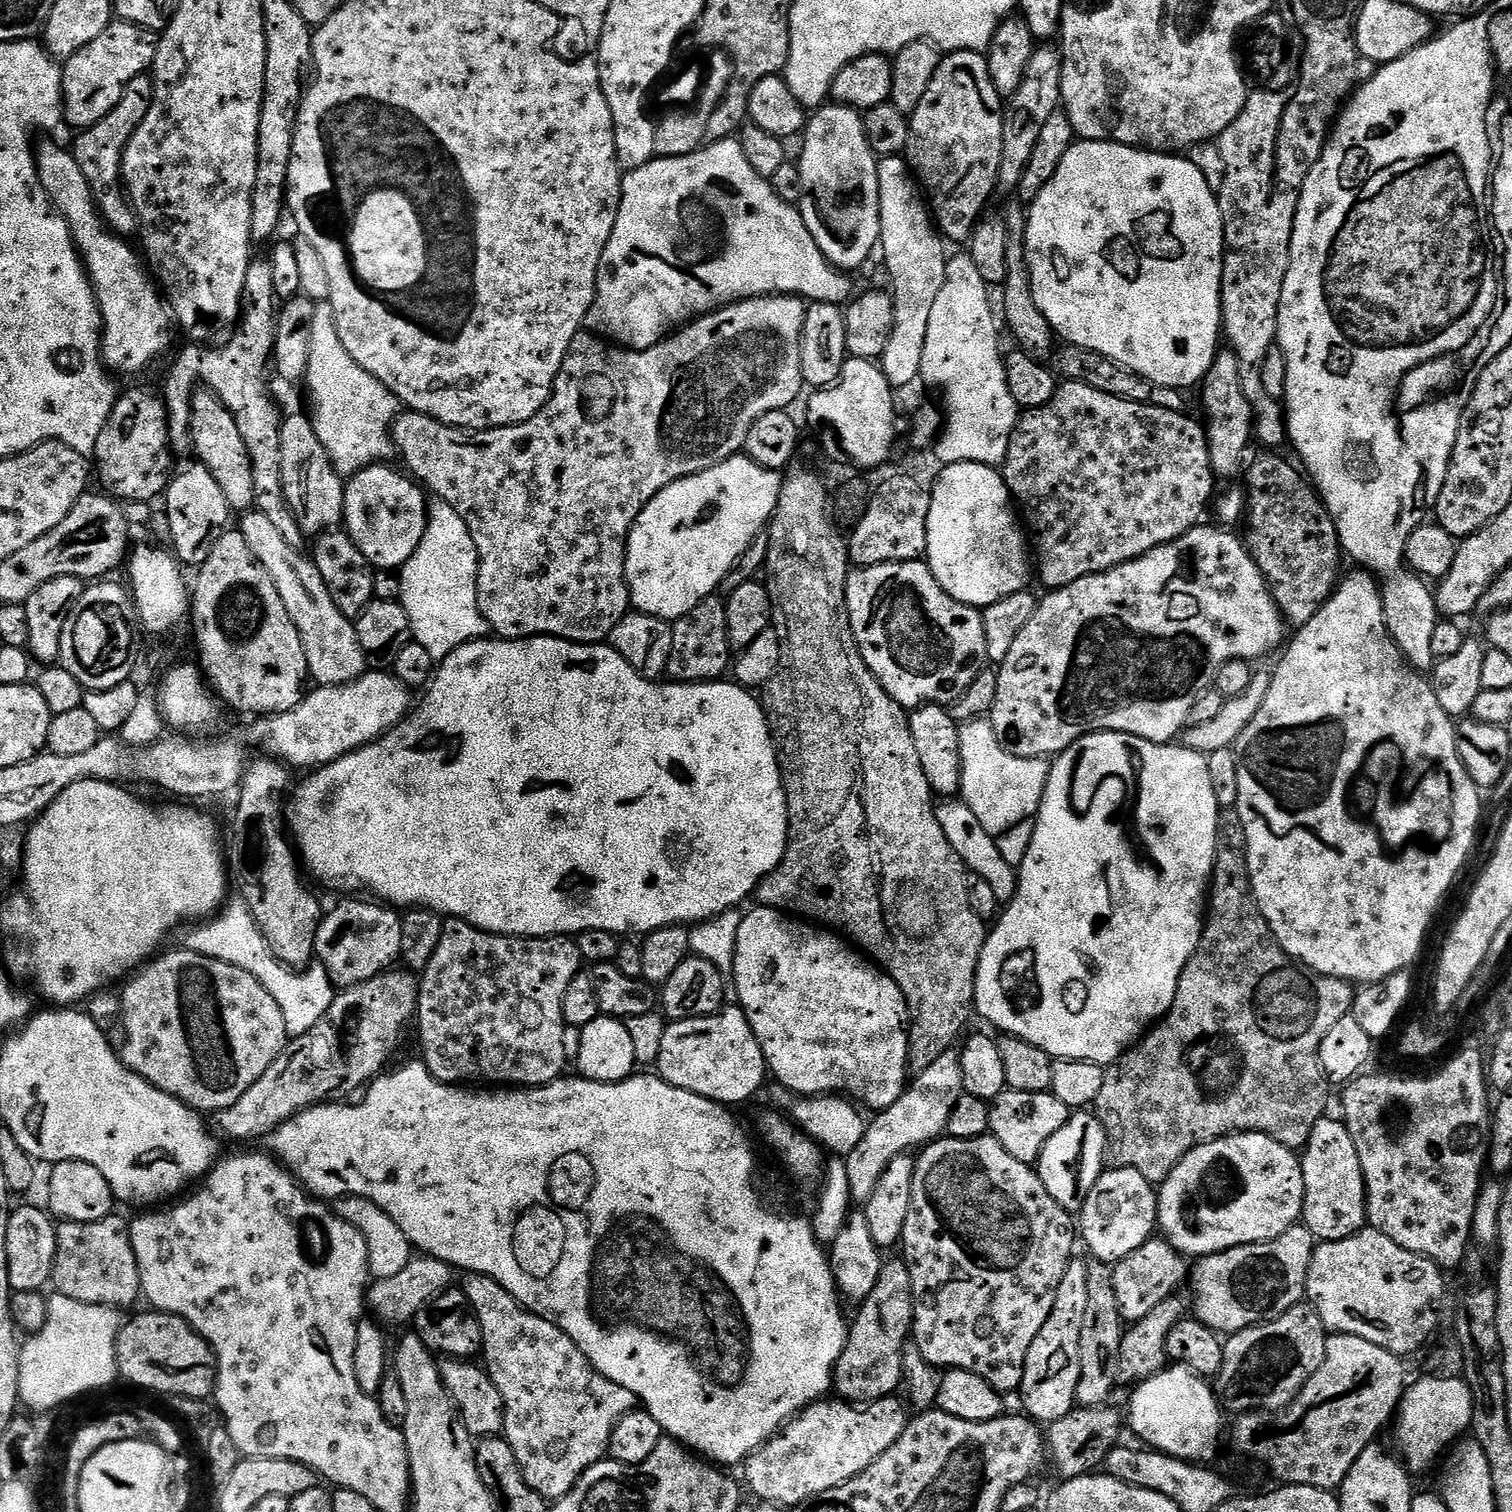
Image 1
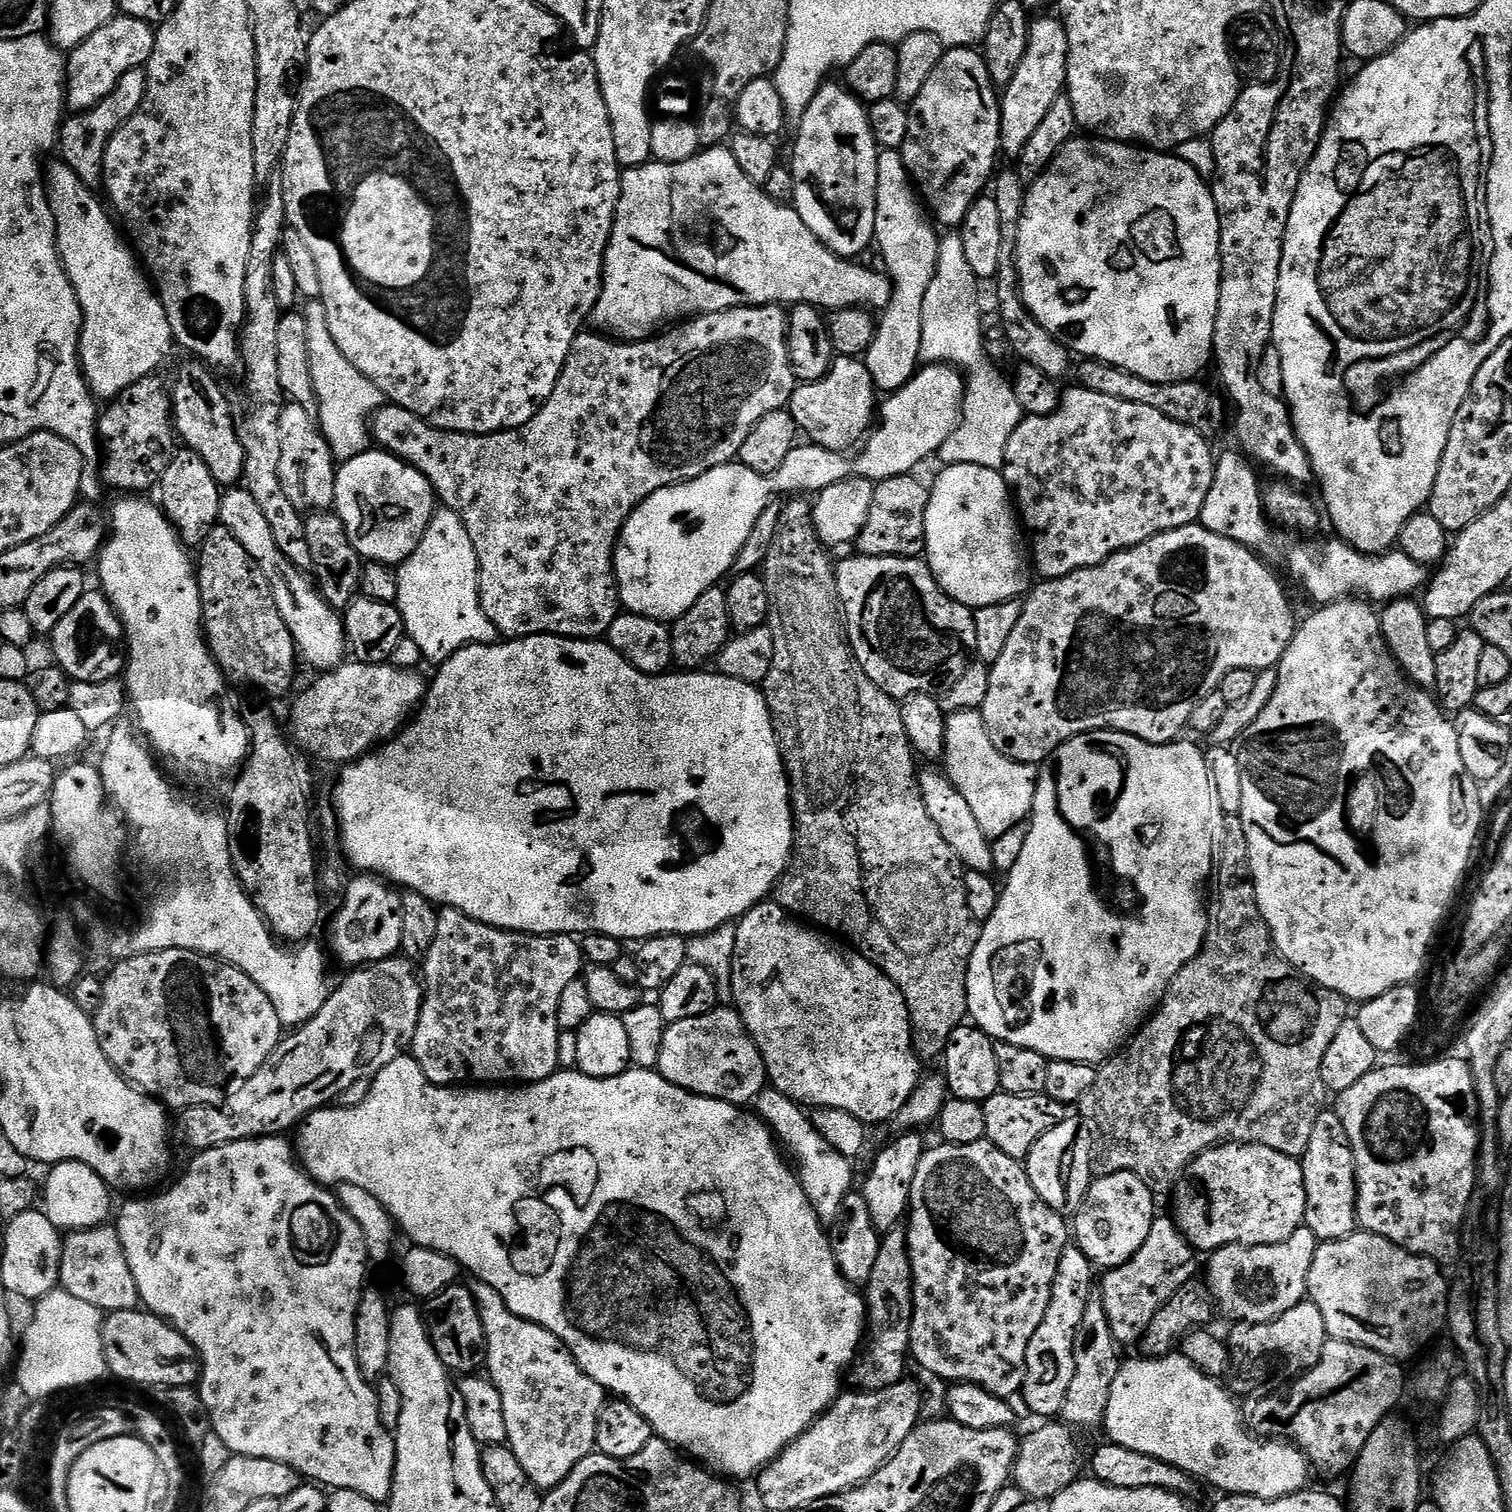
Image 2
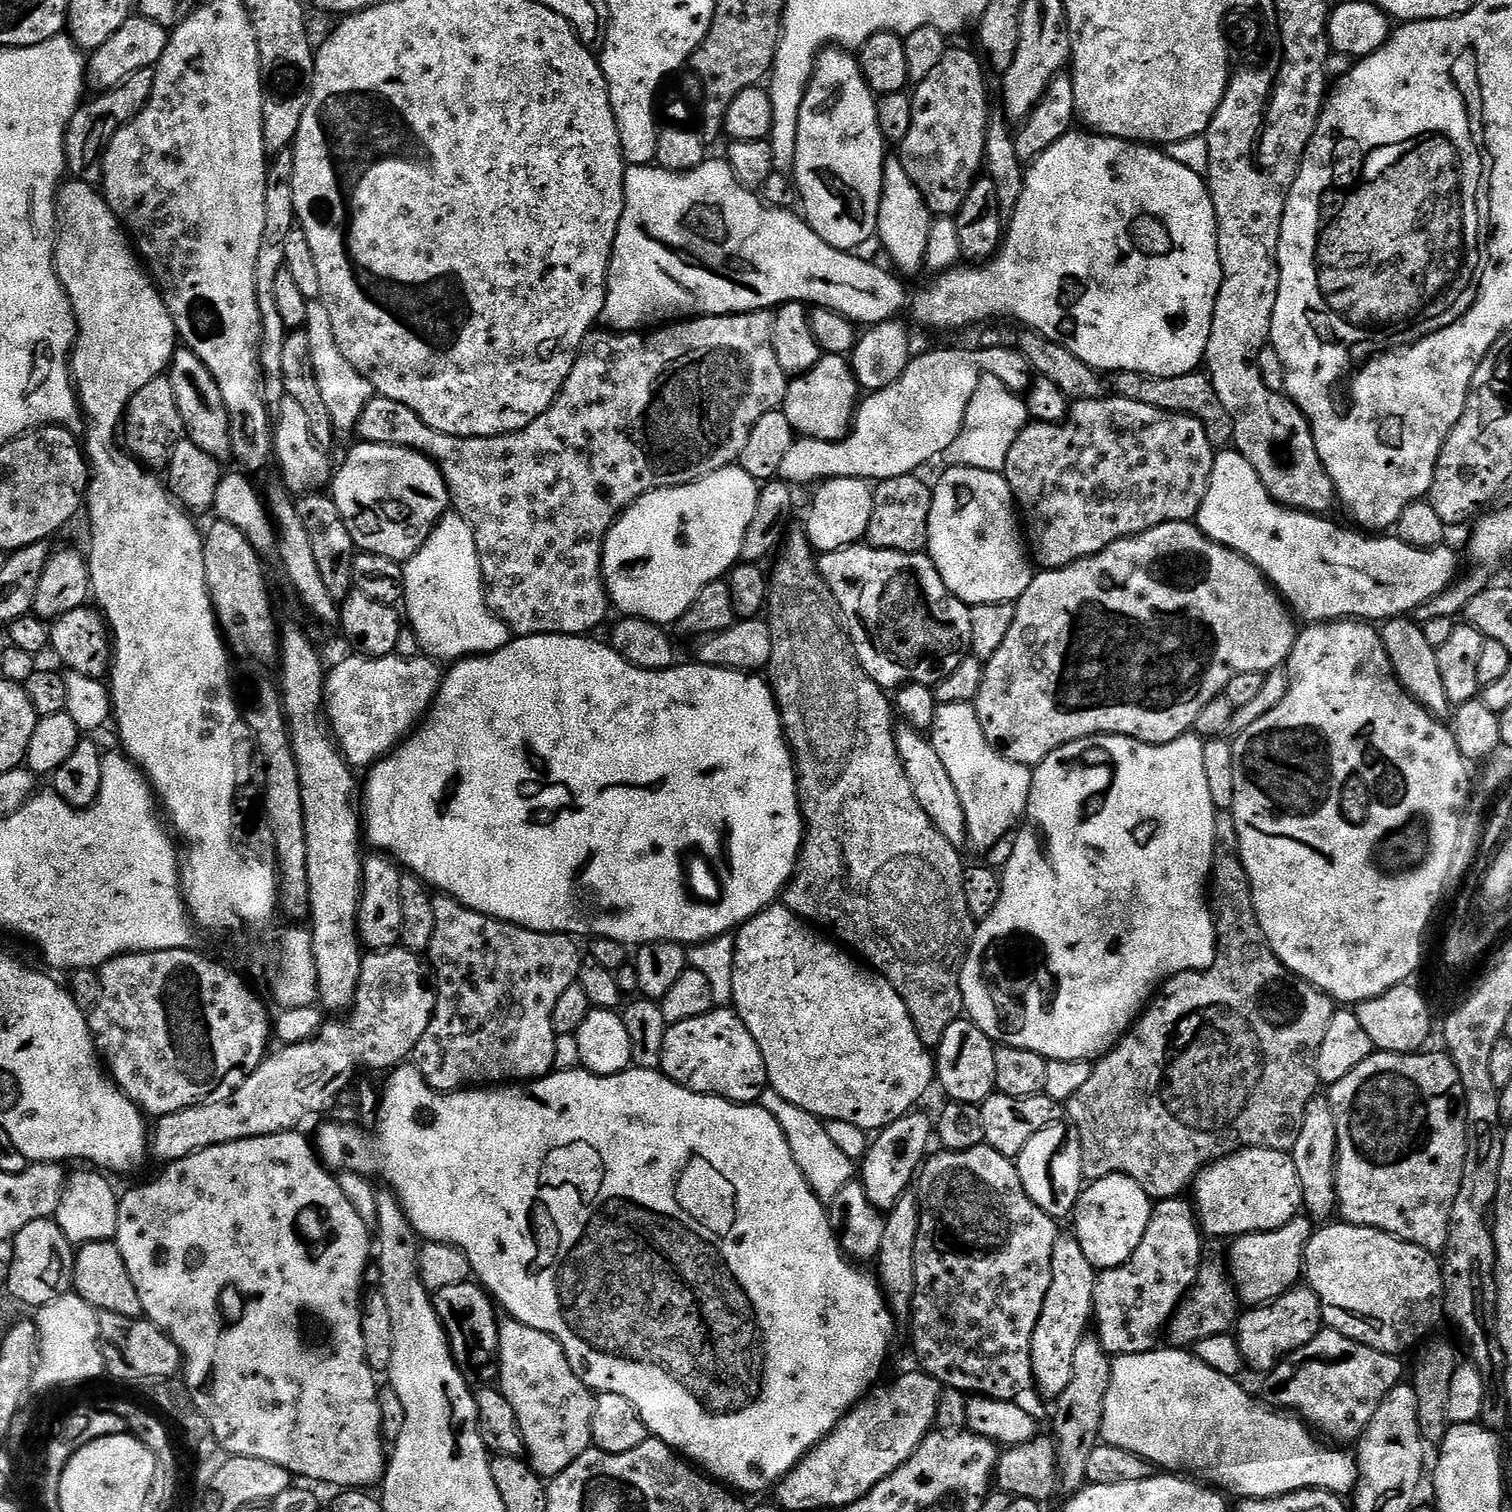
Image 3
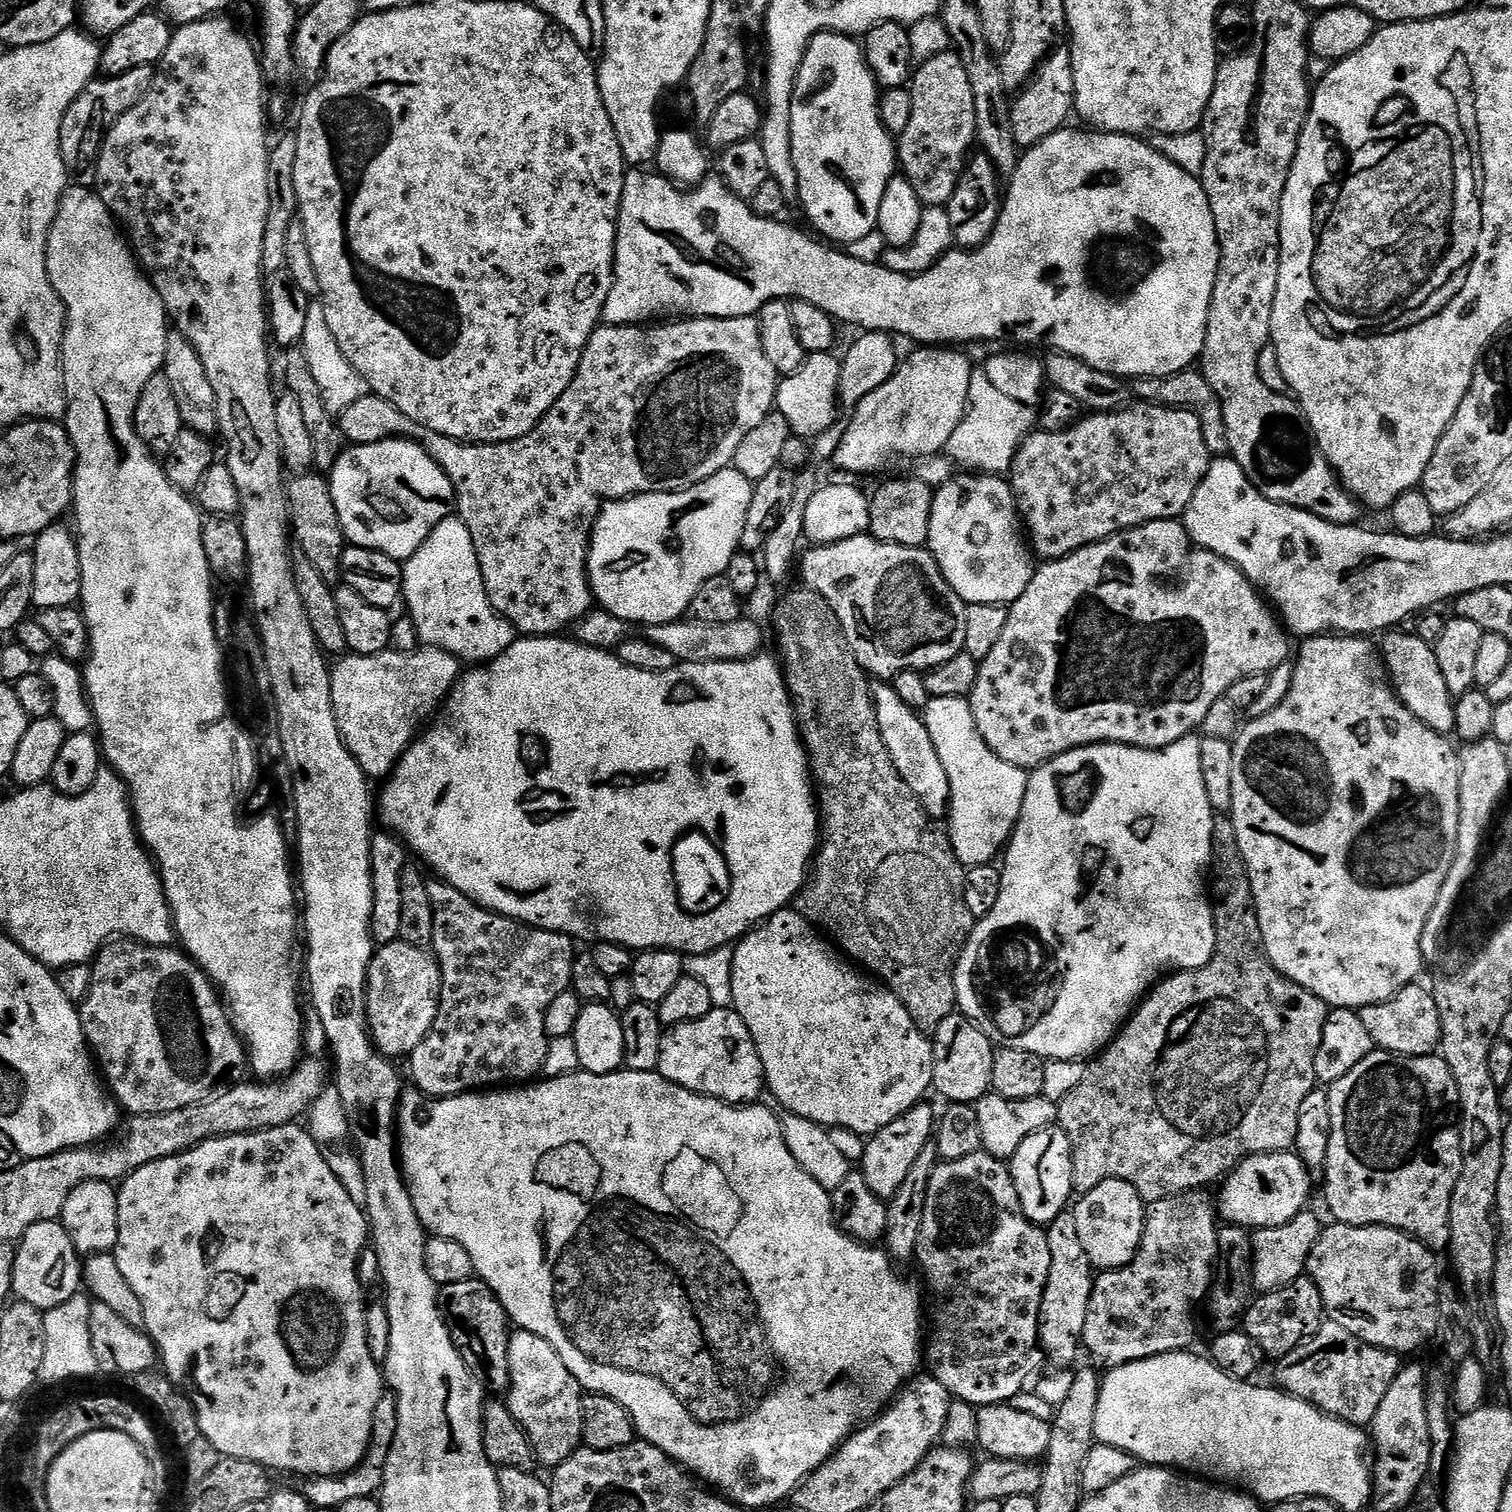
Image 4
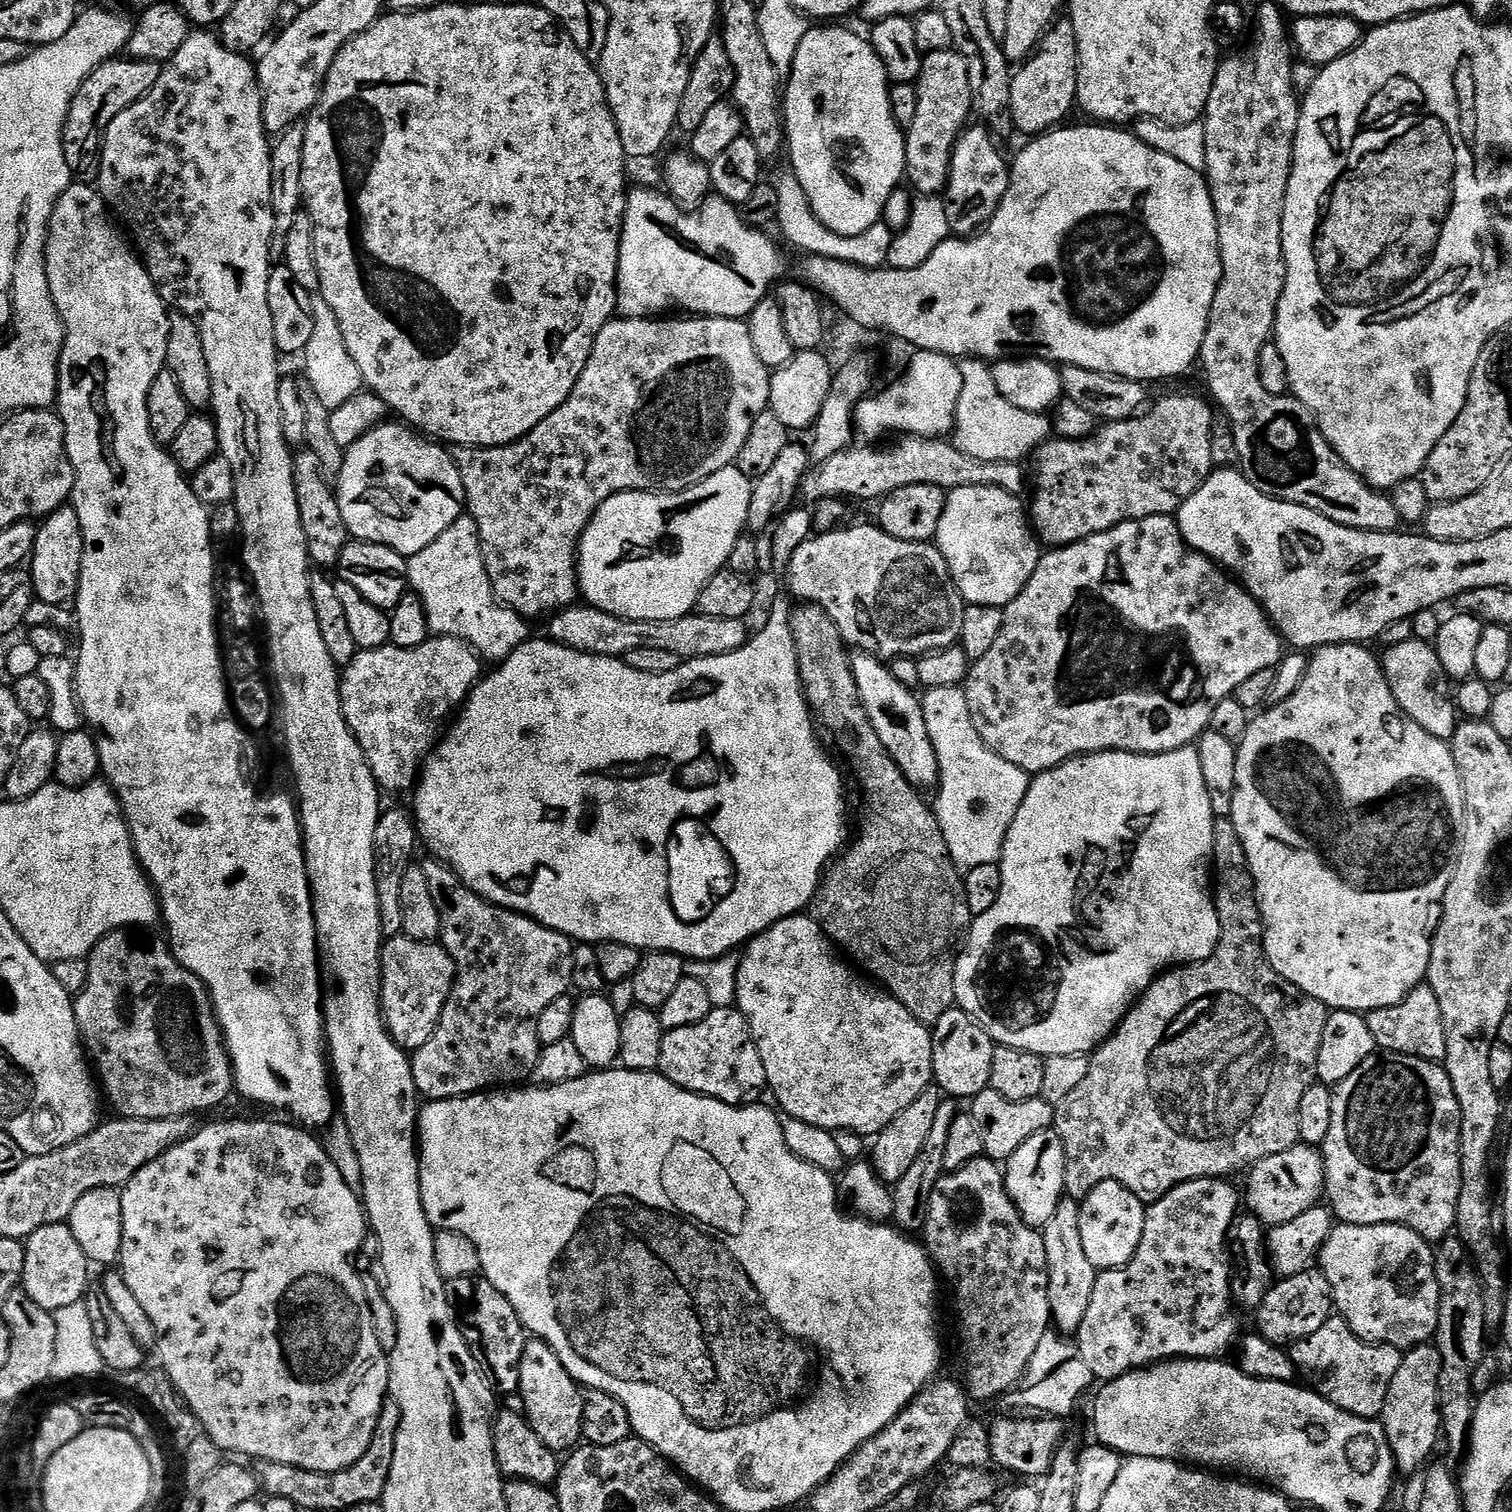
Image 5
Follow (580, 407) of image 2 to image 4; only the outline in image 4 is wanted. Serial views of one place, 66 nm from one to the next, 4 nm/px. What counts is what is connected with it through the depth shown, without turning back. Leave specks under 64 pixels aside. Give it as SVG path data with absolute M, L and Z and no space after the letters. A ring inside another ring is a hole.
M739 316L729 320L713 320L711 318L680 318L675 322L660 322L655 326L625 326L614 328L611 326L598 326L592 332L592 337L586 342L582 358L578 362L578 370L566 386L562 398L550 406L550 410L526 434L510 442L497 444L466 444L463 440L446 438L402 414L398 406L386 402L386 398L375 394L366 394L358 398L346 411L339 413L338 427L340 435L349 445L373 444L379 440L403 438L414 440L421 444L446 470L450 482L456 491L455 511L460 520L466 522L466 530L470 530L470 538L474 538L474 550L478 554L480 569L484 575L484 589L493 610L500 616L505 616L512 627L521 637L554 636L563 633L563 628L571 629L580 623L580 620L593 611L594 597L592 587L588 581L588 547L592 544L592 527L600 516L600 509L606 502L613 500L627 500L629 496L641 496L647 492L678 492L688 488L691 484L702 482L723 468L729 467L734 458L734 450L766 414L770 414L776 407L776 387L780 385L781 377L774 370L770 358L766 358L766 350L762 350L760 337L760 322L756 316Z

